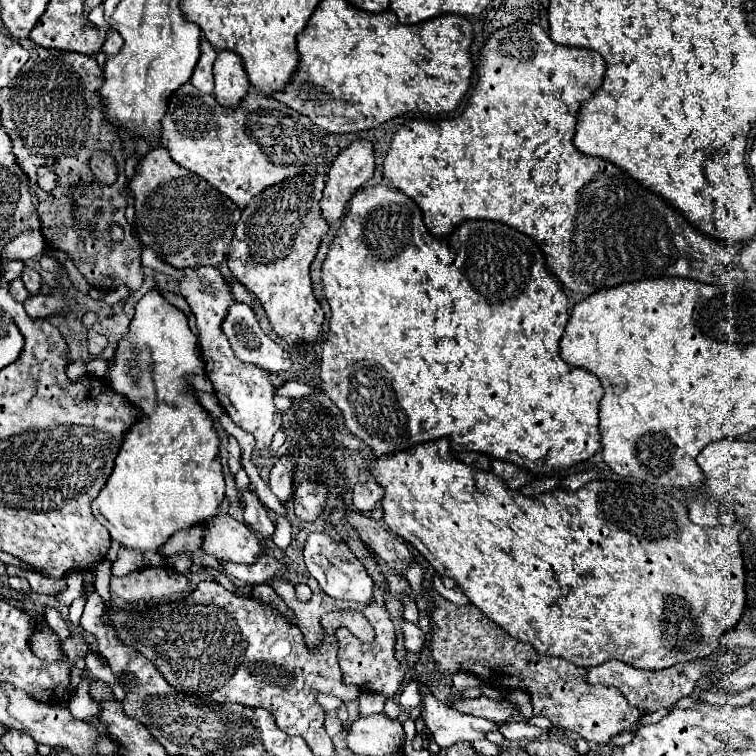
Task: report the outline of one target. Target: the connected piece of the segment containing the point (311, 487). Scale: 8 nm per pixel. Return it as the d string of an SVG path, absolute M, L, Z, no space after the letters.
M319 481L299 485L293 501L295 515L303 521L315 521L321 509L325 507L325 497L327 497L327 491Z

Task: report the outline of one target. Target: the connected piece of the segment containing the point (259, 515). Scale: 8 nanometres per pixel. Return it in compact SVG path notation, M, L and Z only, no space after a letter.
M241 487L239 489L239 495L243 499L243 515L245 515L245 523L251 525L251 529L259 531L263 537L271 537L273 531L275 531L275 525L273 521L269 519L265 507L261 505L259 497L249 491L249 487Z

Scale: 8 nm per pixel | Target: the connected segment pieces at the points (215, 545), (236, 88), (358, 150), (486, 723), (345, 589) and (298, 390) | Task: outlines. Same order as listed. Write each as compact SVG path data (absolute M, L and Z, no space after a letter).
M219 513L207 519L209 531L205 533L203 551L233 563L255 563L259 555L265 553L263 541L245 523L235 521L227 513Z
M221 51L213 65L215 77L215 99L225 107L237 107L241 97L249 91L249 79L241 57L233 51Z
M359 139L345 147L337 159L331 163L327 171L327 185L323 189L323 197L319 201L323 217L333 223L337 221L343 211L345 203L351 199L351 193L359 189L365 181L373 177L375 171L375 157L371 141Z
M421 687L421 695L423 695L421 717L425 719L429 731L435 735L435 741L439 747L449 747L457 741L473 743L473 741L485 739L487 733L499 729L499 725L495 725L489 719L465 715L465 713L453 711L453 707L445 707L443 703L437 703L437 699L431 695L427 687Z
M311 533L305 543L303 559L307 565L307 571L311 577L317 579L319 587L329 595L329 597L339 597L343 601L353 601L361 605L373 603L373 581L365 573L363 563L345 547L345 543L331 539L325 533Z
M288 381L283 386L275 387L275 396L286 396L289 398L301 397L301 395L307 395L311 393L311 387L305 387L305 385L295 385L295 381Z

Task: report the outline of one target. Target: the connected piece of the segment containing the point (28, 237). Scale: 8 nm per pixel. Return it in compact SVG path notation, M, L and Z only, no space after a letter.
M23 231L21 235L17 235L15 239L11 239L3 251L5 259L17 259L17 261L29 261L37 255L43 253L45 249L45 239L41 235L41 231Z

